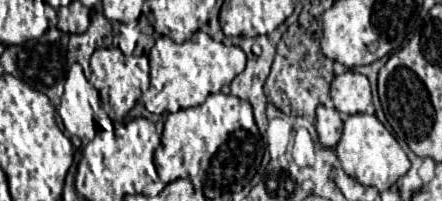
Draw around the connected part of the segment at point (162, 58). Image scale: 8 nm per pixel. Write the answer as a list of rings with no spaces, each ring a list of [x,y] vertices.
[[[196,32],[184,44],[176,44],[168,36],[160,36],[148,54],[150,87],[144,91],[140,103],[150,113],[164,115],[202,104],[208,94],[220,92],[246,66],[246,54],[238,46],[226,46],[212,40],[204,32]]]

